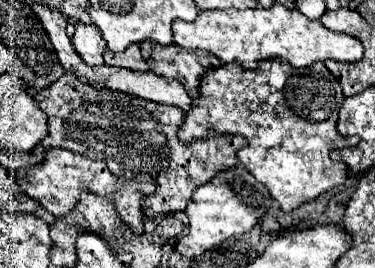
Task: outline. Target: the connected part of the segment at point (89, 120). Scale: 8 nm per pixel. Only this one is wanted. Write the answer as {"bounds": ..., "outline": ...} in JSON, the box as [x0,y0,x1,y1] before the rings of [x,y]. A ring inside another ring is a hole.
{"bounds":[35,72,199,218],"outline":[[[65,72],[51,88],[39,90],[35,100],[49,116],[49,134],[41,142],[43,148],[65,148],[91,160],[103,160],[119,178],[159,184],[163,188],[163,202],[159,202],[159,210],[157,204],[155,208],[145,208],[145,216],[155,218],[161,212],[185,210],[193,188],[199,184],[195,184],[195,172],[187,168],[187,148],[191,144],[183,144],[177,138],[183,116],[179,108],[117,94],[107,88],[97,90],[77,80],[71,72]],[[123,116],[125,120],[117,124],[117,118]]]}

